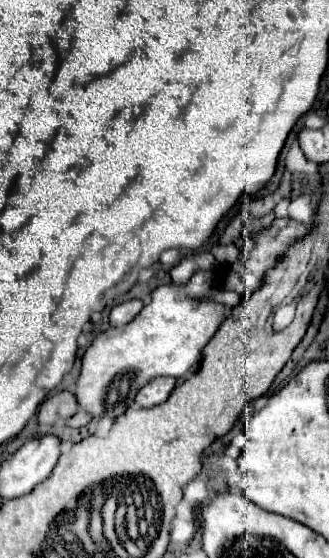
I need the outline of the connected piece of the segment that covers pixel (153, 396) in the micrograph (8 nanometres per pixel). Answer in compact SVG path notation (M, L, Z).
M154 377L138 391L136 403L140 407L156 407L170 397L174 387L176 387L174 377Z

